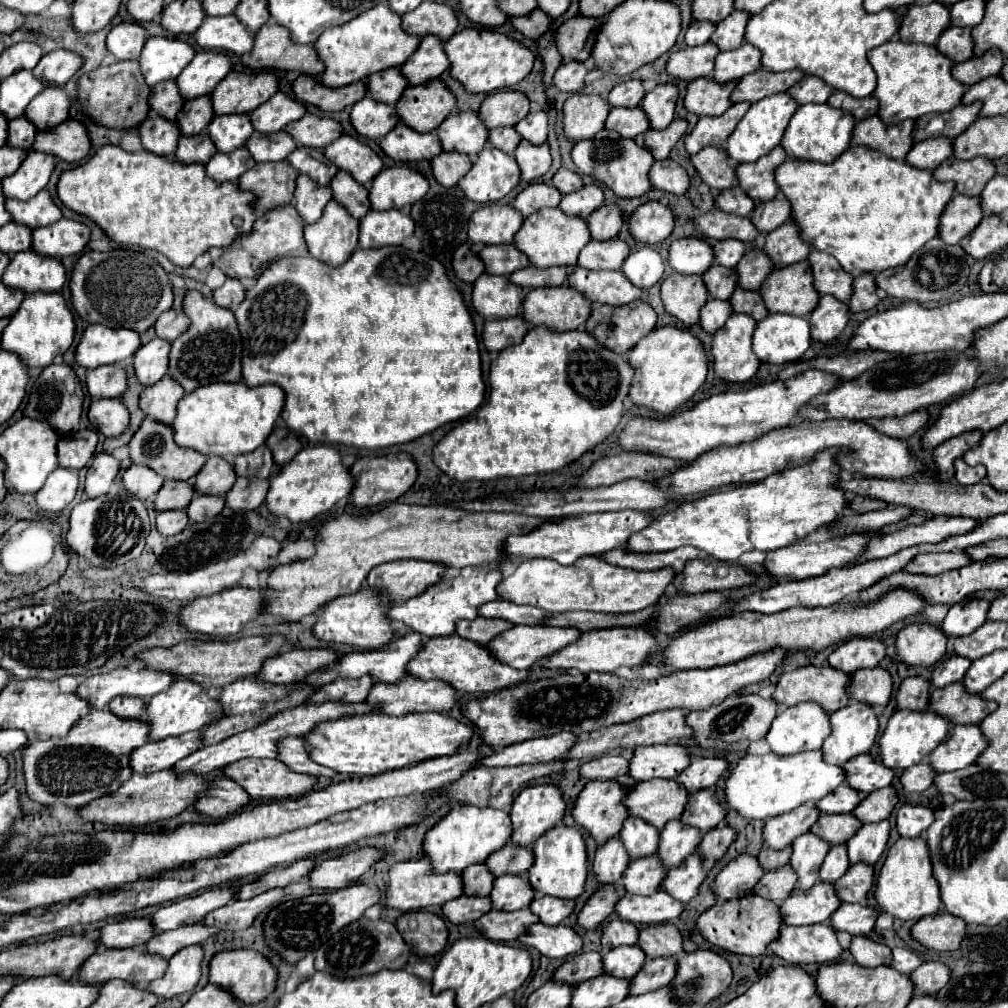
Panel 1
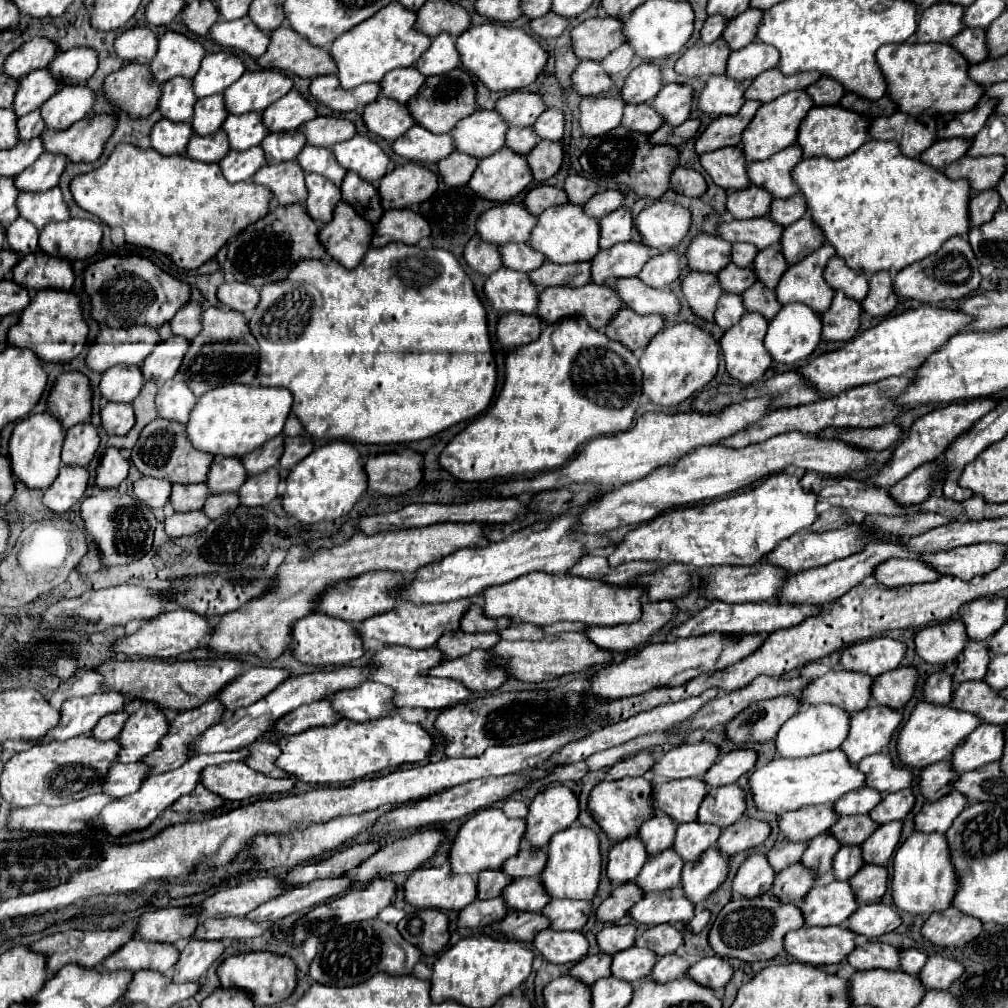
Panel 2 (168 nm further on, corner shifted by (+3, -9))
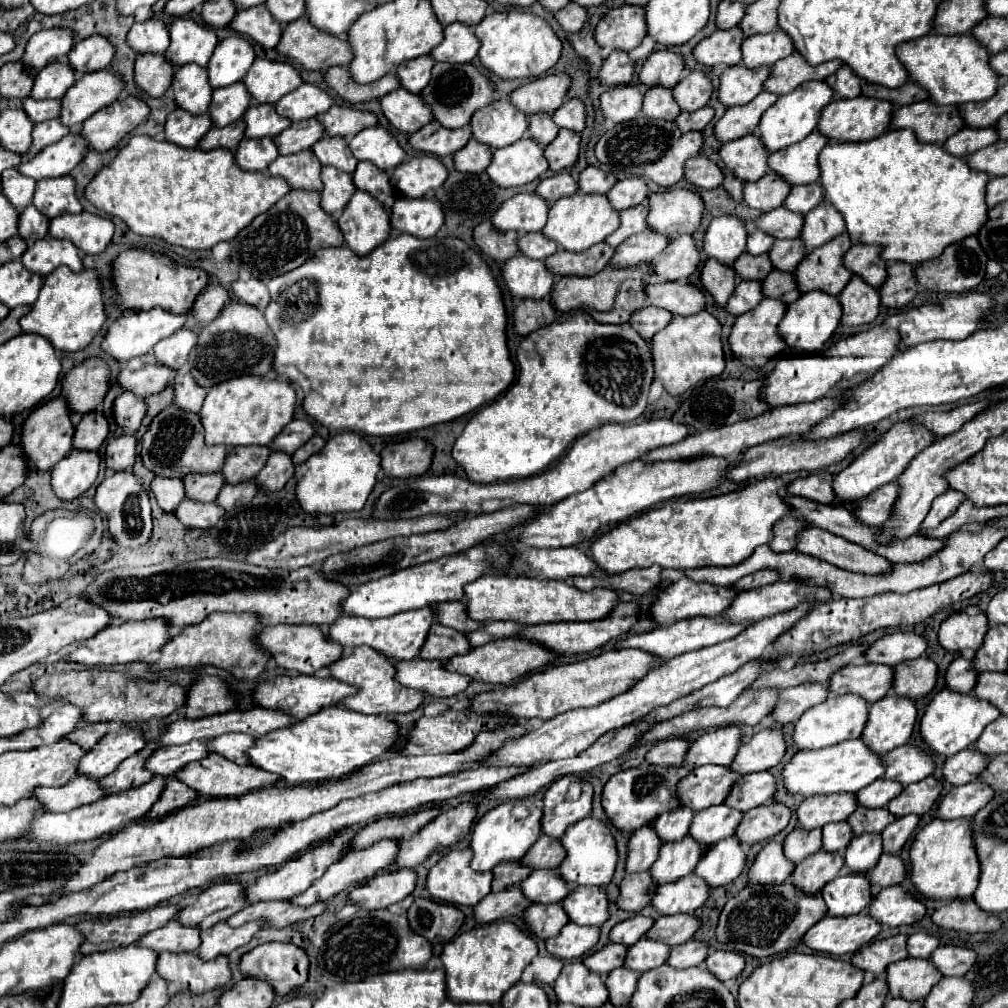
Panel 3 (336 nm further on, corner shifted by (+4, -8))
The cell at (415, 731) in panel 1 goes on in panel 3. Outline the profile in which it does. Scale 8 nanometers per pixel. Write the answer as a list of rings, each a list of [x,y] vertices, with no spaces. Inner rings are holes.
[[[330,707],[294,723],[288,729],[278,729],[266,737],[256,739],[256,745],[250,749],[250,759],[252,765],[270,773],[278,773],[290,785],[302,785],[348,777],[350,773],[388,753],[388,749],[392,749],[398,739],[398,725],[386,717]]]

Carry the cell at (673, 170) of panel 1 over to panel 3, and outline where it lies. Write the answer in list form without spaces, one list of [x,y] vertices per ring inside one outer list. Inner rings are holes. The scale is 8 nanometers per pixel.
[[[692,157],[686,161],[684,179],[700,189],[716,189],[722,183],[722,171],[706,157]]]

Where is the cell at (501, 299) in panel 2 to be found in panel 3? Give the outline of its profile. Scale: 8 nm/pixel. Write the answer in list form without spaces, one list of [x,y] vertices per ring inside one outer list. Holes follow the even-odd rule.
[[[514,255],[502,265],[502,279],[512,297],[518,299],[544,299],[554,285],[554,275],[546,271],[544,261],[532,261],[522,255]]]

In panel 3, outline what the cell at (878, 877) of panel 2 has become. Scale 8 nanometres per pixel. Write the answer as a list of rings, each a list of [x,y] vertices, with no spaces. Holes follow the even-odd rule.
[[[882,853],[880,861],[874,865],[874,869],[868,873],[870,885],[880,885],[880,887],[892,887],[898,885],[904,879],[904,863],[896,855],[886,855]]]

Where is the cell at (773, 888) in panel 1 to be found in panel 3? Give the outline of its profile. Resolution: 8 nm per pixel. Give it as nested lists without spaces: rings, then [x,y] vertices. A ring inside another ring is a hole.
[[[818,851],[800,861],[792,871],[792,883],[796,889],[808,895],[816,895],[828,881],[838,877],[844,865],[844,857],[840,853]]]

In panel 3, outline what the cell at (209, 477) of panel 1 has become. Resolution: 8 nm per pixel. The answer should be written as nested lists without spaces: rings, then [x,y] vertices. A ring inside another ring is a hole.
[[[238,447],[230,449],[222,467],[222,477],[226,483],[244,483],[254,479],[254,475],[264,467],[270,455],[268,447]]]

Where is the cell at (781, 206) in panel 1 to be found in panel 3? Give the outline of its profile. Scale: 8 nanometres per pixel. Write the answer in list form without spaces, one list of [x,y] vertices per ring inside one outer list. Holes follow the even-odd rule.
[[[820,183],[814,185],[800,185],[800,187],[792,187],[792,191],[788,193],[784,207],[790,209],[792,213],[800,213],[806,215],[810,209],[814,209],[820,201],[824,199],[822,187]]]

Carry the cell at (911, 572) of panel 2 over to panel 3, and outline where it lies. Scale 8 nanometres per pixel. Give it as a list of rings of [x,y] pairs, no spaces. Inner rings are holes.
[[[810,527],[800,533],[796,551],[854,573],[890,573],[890,561],[884,557],[818,527]]]

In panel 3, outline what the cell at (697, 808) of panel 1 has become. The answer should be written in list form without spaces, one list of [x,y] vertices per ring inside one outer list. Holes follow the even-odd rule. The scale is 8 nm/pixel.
[[[762,771],[762,773],[750,773],[750,775],[744,775],[740,777],[728,797],[724,799],[724,805],[730,805],[742,813],[766,803],[772,793],[776,789],[776,777],[770,775],[768,771]]]

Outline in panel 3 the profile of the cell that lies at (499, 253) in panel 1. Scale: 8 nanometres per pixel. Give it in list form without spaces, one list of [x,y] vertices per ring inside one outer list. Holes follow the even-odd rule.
[[[526,233],[518,237],[518,251],[530,259],[546,259],[550,257],[558,245],[542,237],[542,233]]]

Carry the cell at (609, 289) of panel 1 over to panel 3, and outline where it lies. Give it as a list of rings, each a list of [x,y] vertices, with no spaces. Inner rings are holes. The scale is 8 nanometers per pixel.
[[[668,281],[646,287],[646,305],[662,307],[672,311],[672,315],[694,315],[706,307],[706,299],[690,283]]]

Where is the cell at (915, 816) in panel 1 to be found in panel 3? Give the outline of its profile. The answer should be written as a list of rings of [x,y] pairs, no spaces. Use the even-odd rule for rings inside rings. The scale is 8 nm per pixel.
[[[980,781],[952,787],[952,791],[944,795],[938,809],[934,811],[934,819],[950,821],[950,819],[970,817],[978,809],[982,809],[992,799],[992,795],[994,795],[994,791]]]

